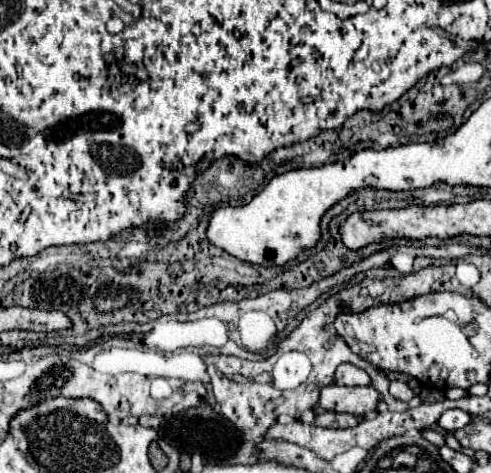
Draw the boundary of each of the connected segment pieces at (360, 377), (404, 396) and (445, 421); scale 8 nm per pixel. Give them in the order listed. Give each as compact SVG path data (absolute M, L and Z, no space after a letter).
M341 364L335 372L335 384L337 386L369 386L371 380L365 370L359 370L351 364Z
M399 380L391 382L391 386L389 386L389 392L391 392L391 396L395 396L397 400L403 400L403 402L409 402L409 400L413 398L413 392L411 392L411 388L409 388L407 384L399 382Z
M455 408L455 410L445 410L445 412L441 414L437 426L443 428L443 430L459 430L459 428L463 428L465 424L469 424L469 420L471 420L471 418L469 418L467 412Z

